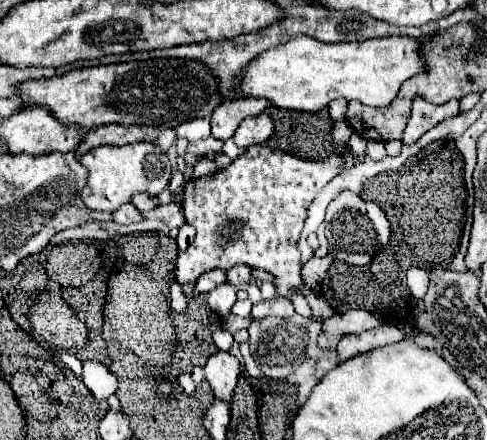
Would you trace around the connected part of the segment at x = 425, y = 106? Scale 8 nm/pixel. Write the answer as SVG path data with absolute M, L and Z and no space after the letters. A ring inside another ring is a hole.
M423 97L413 99L411 117L407 121L407 127L403 131L403 145L413 145L423 133L433 129L437 123L441 123L447 117L453 117L459 113L459 101L447 101L445 105L433 105L425 101Z

